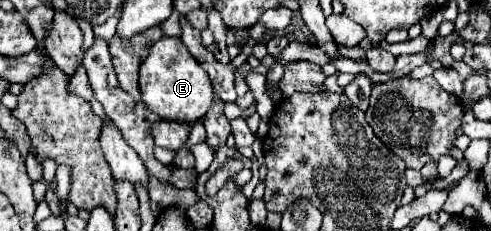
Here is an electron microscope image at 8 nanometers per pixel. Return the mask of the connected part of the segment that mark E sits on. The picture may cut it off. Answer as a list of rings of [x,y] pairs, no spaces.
[[[161,37],[149,47],[149,55],[139,67],[139,89],[143,103],[167,121],[195,123],[213,103],[213,85],[209,75],[187,51],[179,37]]]

